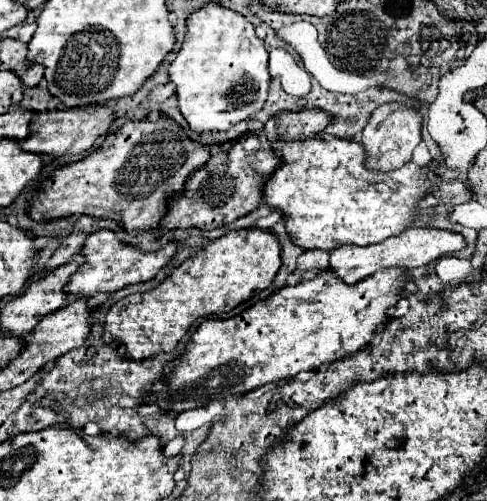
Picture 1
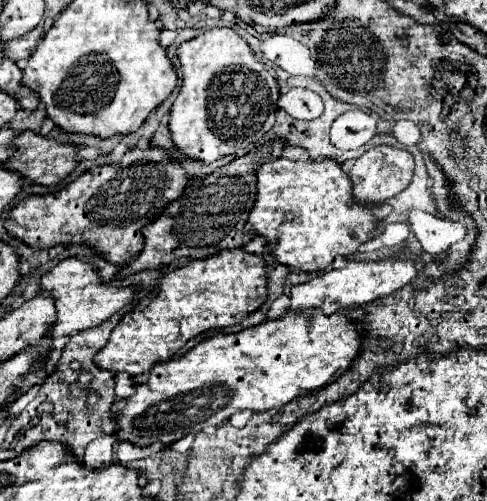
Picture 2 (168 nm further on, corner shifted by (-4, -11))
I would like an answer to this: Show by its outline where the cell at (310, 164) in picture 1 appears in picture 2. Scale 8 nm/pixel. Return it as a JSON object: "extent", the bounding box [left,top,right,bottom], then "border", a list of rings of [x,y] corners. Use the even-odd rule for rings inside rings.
{"extent":[248,158,378,272],"border":[[[276,158],[256,172],[256,204],[248,228],[268,240],[280,264],[298,272],[326,270],[336,256],[350,256],[370,240],[378,228],[372,204],[358,204],[352,194],[352,180],[332,158],[292,162]]]}

